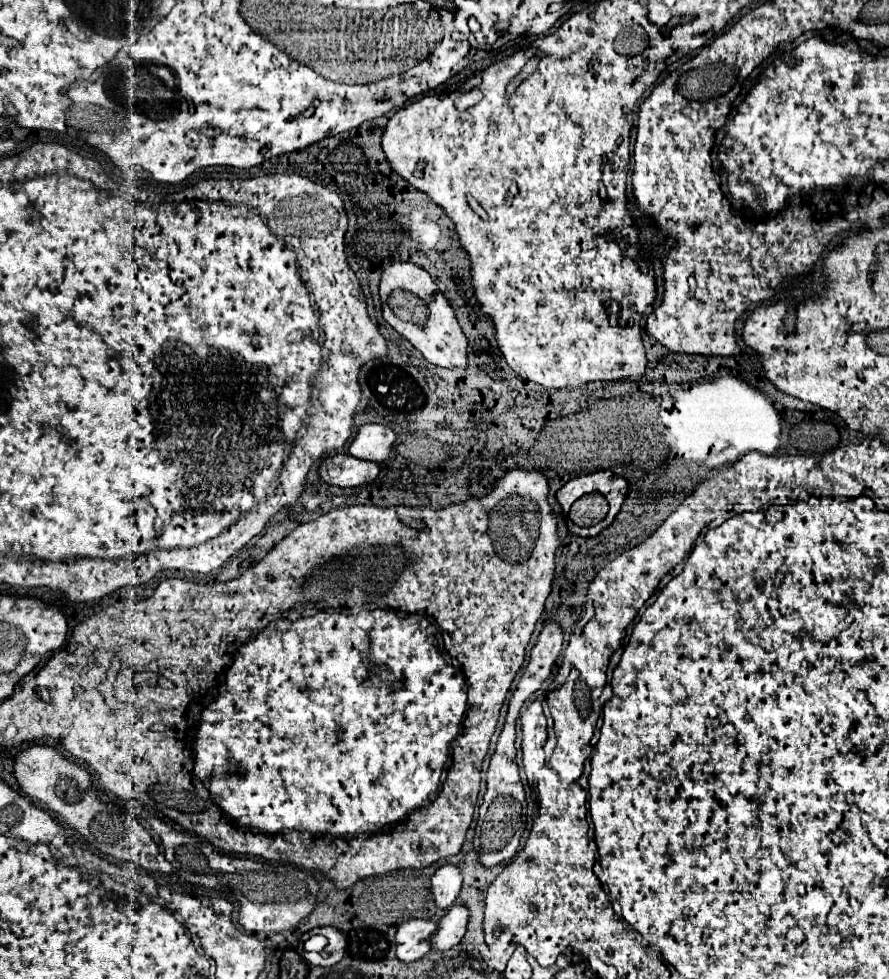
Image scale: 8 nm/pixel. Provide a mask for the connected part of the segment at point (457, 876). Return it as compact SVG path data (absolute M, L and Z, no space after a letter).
M454 864L440 866L432 876L432 894L434 894L436 906L444 910L450 908L458 898L460 886L462 886L462 874L458 866Z

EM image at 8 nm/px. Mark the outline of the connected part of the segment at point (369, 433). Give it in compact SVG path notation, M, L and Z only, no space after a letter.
M364 424L354 436L348 452L354 458L368 462L384 462L390 458L392 446L396 442L396 434L384 424Z

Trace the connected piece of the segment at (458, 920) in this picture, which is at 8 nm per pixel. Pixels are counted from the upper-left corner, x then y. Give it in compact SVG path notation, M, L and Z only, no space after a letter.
M454 904L446 912L446 916L438 922L436 934L430 936L432 948L434 950L448 950L448 948L456 946L464 938L466 926L468 926L468 908L464 904Z

